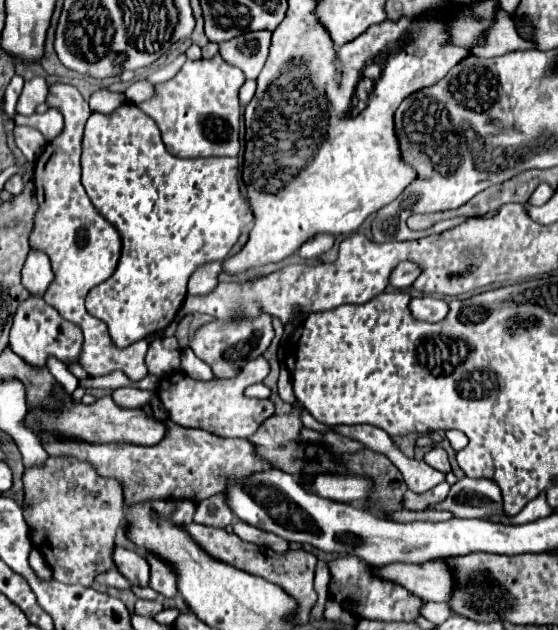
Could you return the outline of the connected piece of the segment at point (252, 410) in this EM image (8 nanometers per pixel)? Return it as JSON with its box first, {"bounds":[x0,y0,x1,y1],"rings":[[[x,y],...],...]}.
{"bounds":[158,356,274,438],"rings":[[[258,356],[256,360],[250,360],[244,370],[226,380],[194,380],[186,374],[170,374],[160,380],[160,392],[158,398],[168,410],[168,416],[182,426],[190,428],[204,428],[212,434],[224,436],[224,438],[248,438],[252,432],[258,430],[258,426],[274,414],[274,404],[270,400],[256,400],[256,398],[246,398],[244,390],[250,384],[262,382],[270,372],[268,362],[264,356]]]}

